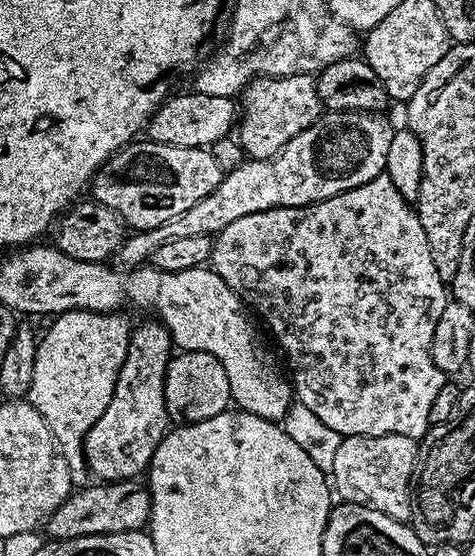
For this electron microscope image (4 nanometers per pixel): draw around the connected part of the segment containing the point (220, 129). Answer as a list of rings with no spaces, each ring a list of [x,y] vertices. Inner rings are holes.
[[[189,92],[176,94],[173,98],[165,97],[149,118],[146,134],[151,141],[158,144],[174,144],[178,148],[211,148],[216,141],[229,137],[237,126],[236,98]]]

